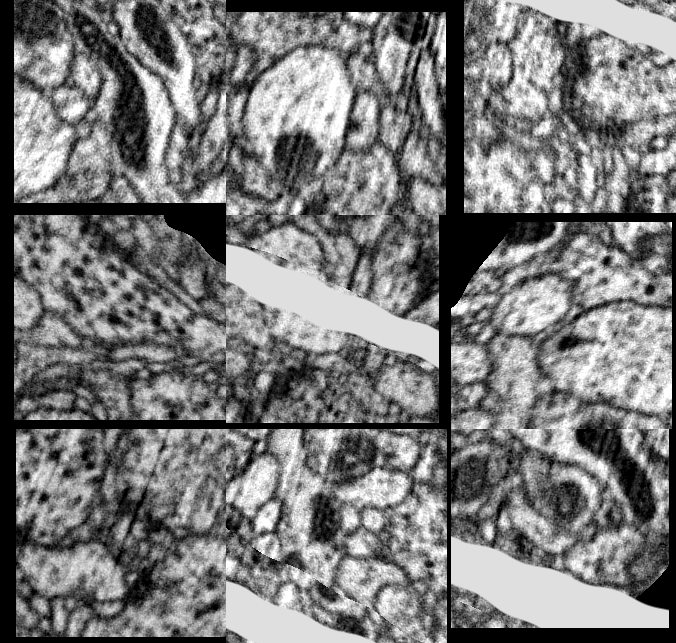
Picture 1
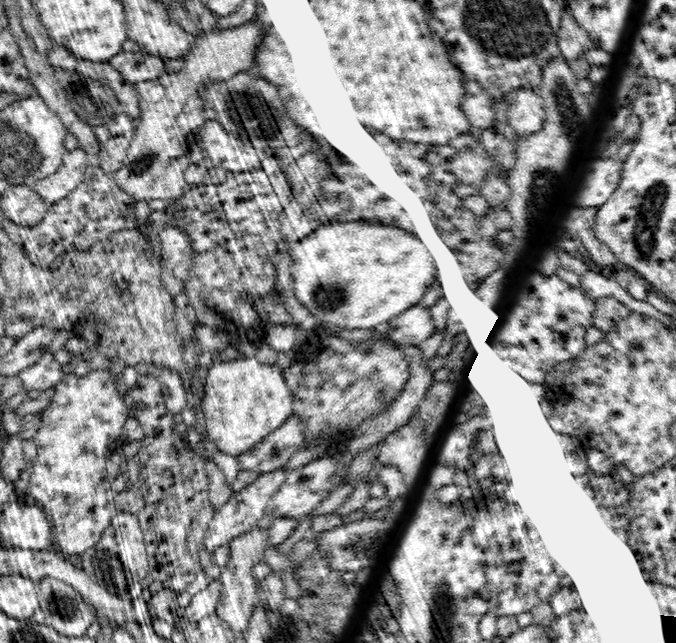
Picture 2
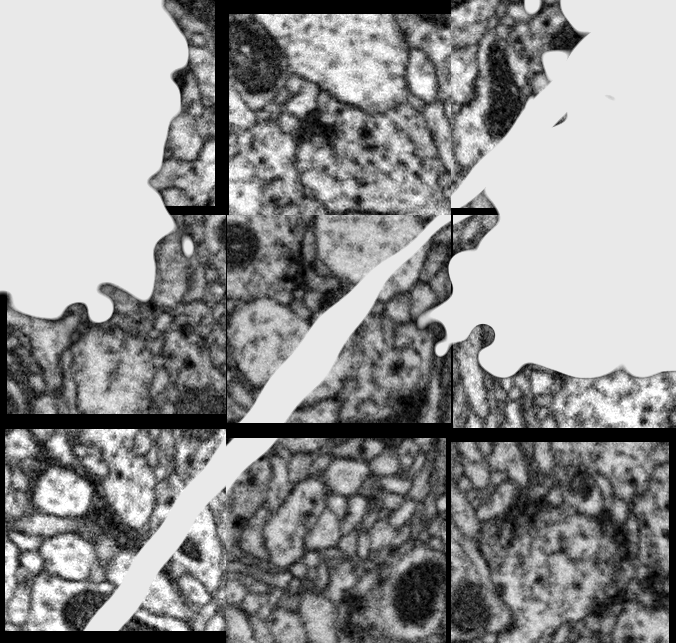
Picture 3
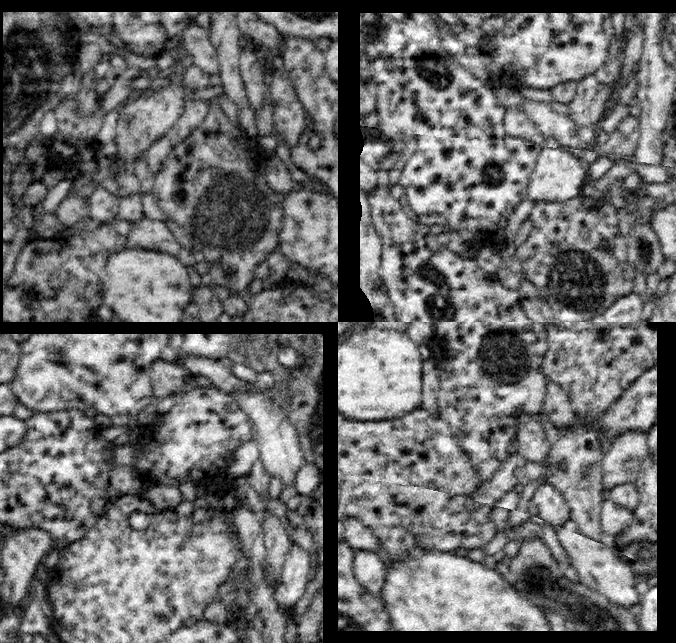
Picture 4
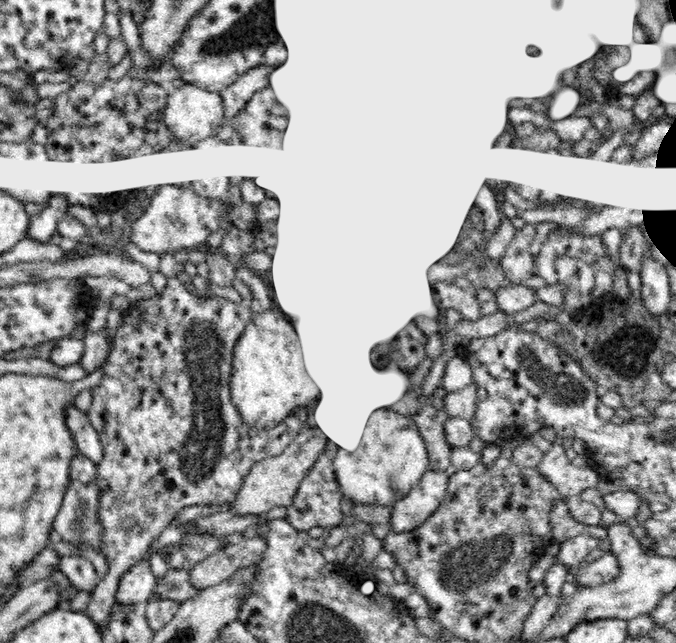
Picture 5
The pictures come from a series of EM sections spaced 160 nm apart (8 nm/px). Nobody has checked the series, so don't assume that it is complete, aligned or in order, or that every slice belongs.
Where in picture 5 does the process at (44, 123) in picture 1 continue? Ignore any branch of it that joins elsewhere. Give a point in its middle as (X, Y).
(3, 459)

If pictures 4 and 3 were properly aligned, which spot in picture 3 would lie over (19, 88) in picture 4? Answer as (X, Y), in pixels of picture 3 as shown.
(418, 588)

